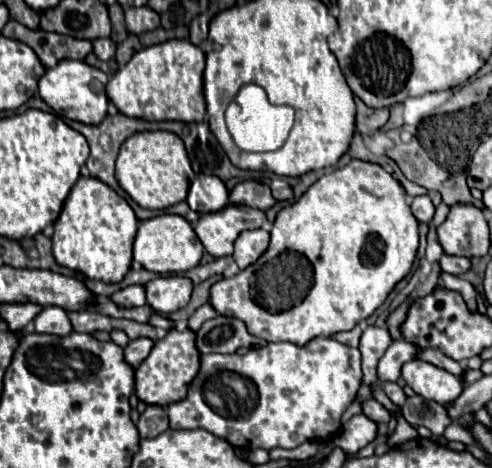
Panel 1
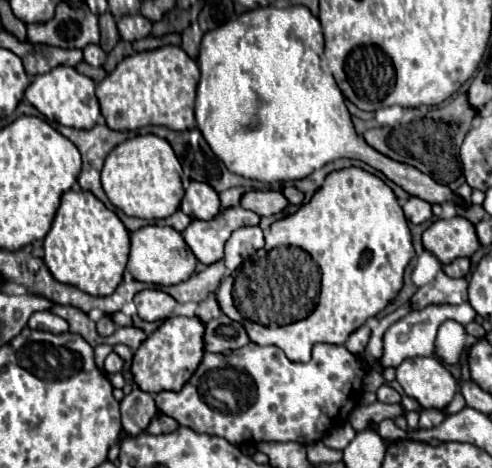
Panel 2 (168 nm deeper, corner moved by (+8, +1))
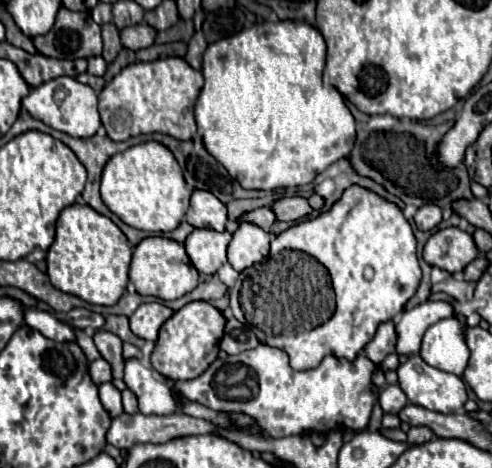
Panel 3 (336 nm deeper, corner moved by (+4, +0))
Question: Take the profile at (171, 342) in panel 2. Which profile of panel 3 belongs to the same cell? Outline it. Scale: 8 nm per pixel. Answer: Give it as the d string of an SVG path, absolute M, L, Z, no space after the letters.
M206 300L188 302L160 328L156 348L152 352L152 366L170 380L190 380L200 376L218 356L218 344L222 340L226 318L222 310Z

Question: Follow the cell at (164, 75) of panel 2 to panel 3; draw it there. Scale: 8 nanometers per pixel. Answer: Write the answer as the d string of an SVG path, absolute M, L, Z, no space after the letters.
M182 58L130 64L114 76L114 80L108 82L98 96L102 126L114 142L152 132L162 132L176 140L192 140L196 136L194 102L202 90L202 84L202 74L188 66Z

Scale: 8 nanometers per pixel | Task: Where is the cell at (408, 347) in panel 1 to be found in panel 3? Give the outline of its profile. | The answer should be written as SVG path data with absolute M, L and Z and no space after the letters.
M426 300L410 310L404 310L396 324L398 354L416 354L420 350L420 342L422 342L426 328L450 316L454 316L454 306L450 306L448 302Z

